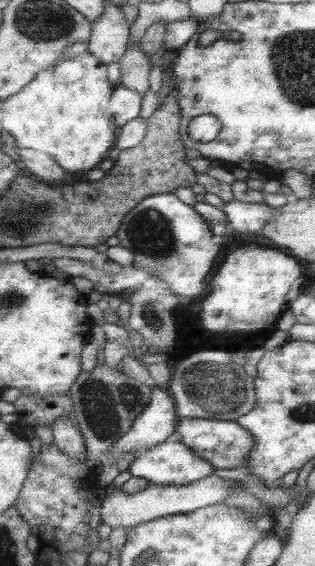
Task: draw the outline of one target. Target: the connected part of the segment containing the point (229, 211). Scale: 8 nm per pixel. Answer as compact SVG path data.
M236 199L222 204L227 229L235 232L252 232L258 234L261 228L273 219L275 212L266 203L247 203Z

